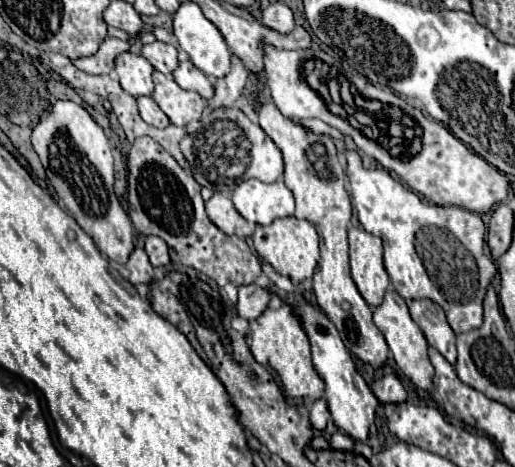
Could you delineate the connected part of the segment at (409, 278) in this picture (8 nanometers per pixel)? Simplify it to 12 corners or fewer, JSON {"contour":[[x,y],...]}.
{"contour":[[347,151],[363,229],[407,299],[459,335],[497,275],[485,225]]}

